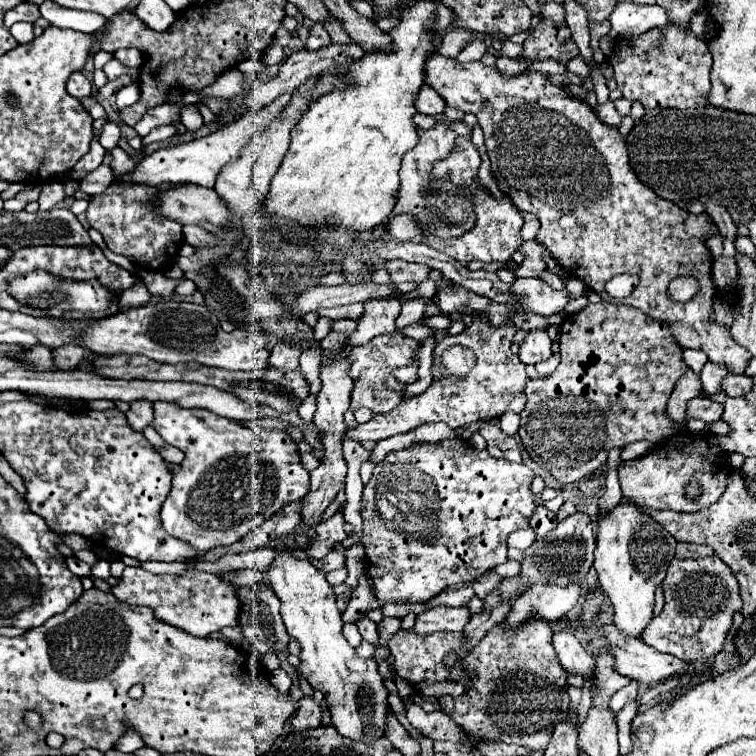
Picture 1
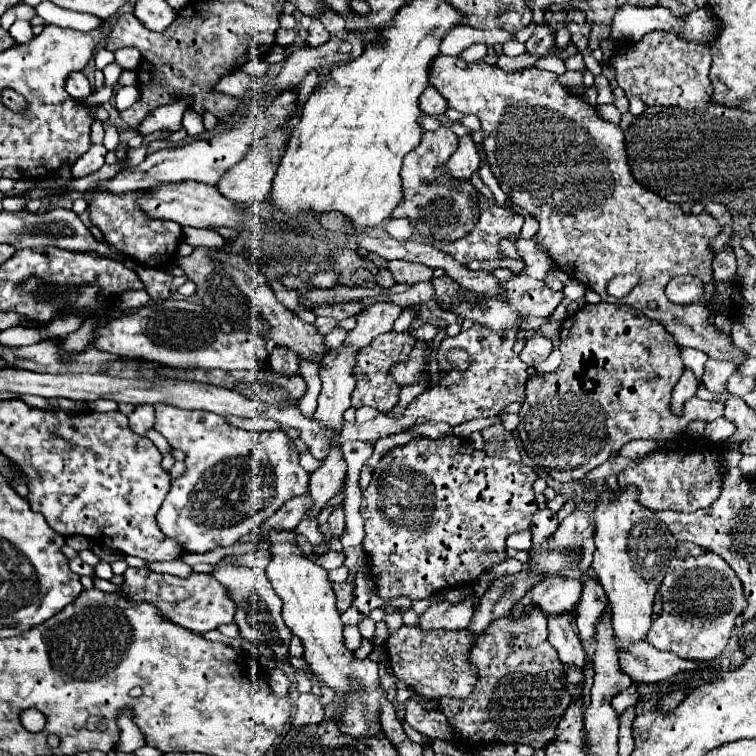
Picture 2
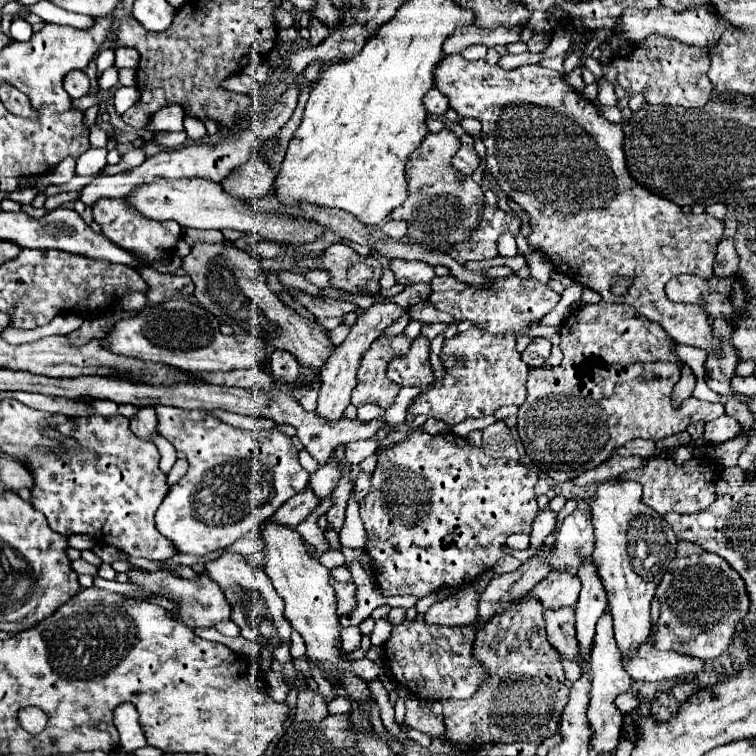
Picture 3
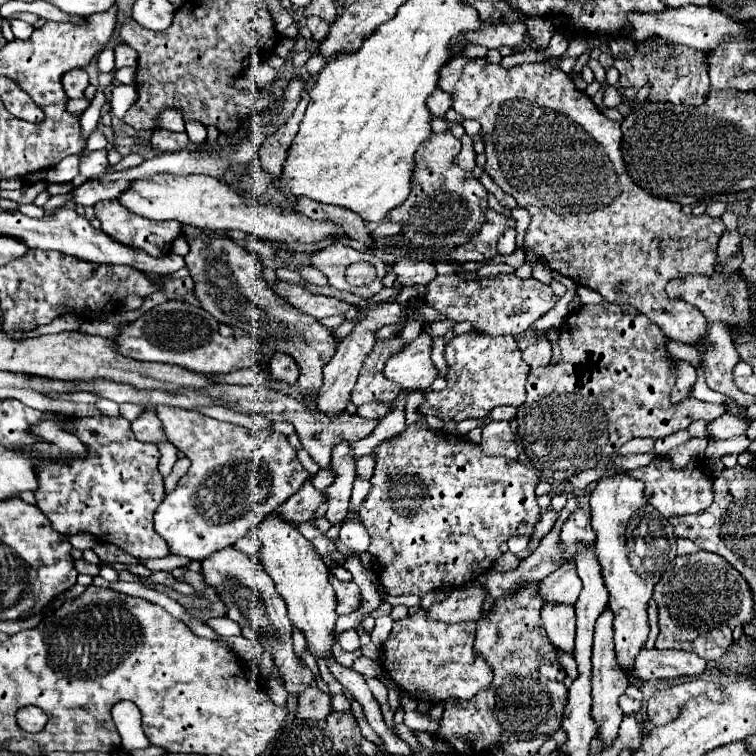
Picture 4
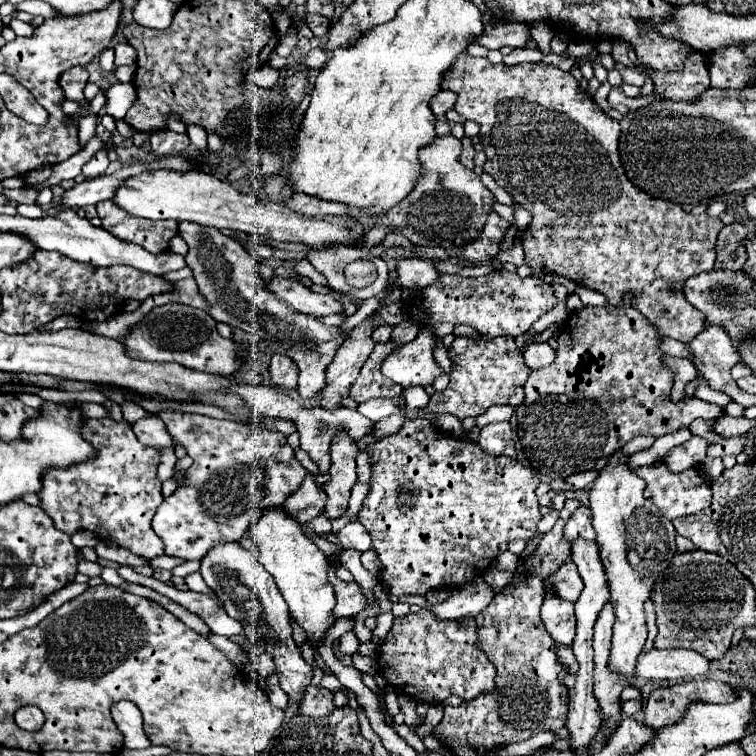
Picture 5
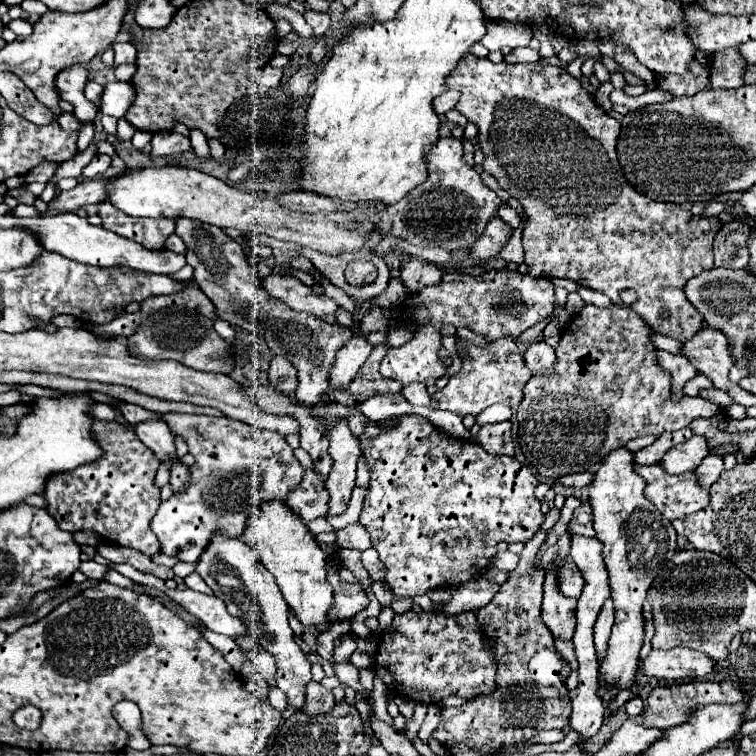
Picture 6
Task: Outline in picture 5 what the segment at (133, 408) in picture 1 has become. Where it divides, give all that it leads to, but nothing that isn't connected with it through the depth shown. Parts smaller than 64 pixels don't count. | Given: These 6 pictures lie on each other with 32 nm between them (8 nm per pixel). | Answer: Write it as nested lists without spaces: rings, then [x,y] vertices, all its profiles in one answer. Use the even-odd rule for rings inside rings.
[[[150,414],[142,420],[136,420],[132,424],[132,430],[136,434],[136,438],[146,444],[146,446],[152,446],[156,450],[162,450],[162,448],[168,448],[168,446],[174,446],[172,438],[168,436],[166,432],[166,426],[164,422],[156,416],[156,414]]]

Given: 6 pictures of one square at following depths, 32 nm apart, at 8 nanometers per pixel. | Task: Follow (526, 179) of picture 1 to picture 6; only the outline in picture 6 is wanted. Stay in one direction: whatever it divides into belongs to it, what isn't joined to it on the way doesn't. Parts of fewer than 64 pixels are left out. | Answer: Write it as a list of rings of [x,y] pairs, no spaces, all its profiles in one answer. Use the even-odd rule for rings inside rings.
[[[468,54],[460,58],[452,76],[448,76],[446,88],[460,92],[456,110],[478,126],[478,142],[486,154],[484,170],[492,174],[500,188],[516,198],[530,216],[522,232],[522,246],[526,252],[524,264],[532,276],[568,278],[606,294],[616,306],[622,306],[620,292],[632,288],[638,298],[630,308],[636,310],[654,332],[680,342],[690,340],[702,328],[704,318],[686,300],[684,286],[688,278],[714,266],[712,244],[722,222],[704,214],[696,218],[678,204],[664,204],[662,200],[640,196],[640,192],[624,180],[616,156],[620,122],[594,102],[580,80],[558,66],[540,62],[492,64],[488,58]]]

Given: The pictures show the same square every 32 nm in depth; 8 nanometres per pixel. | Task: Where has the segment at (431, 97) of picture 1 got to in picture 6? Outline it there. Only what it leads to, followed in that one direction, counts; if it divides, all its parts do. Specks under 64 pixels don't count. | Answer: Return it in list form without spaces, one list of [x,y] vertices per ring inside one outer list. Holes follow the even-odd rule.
[[[446,90],[446,92],[442,92],[440,96],[436,96],[436,100],[432,100],[434,104],[434,112],[442,118],[448,110],[452,110],[454,106],[456,106],[456,102],[458,102],[458,98],[460,98],[460,92],[456,92],[456,90]]]

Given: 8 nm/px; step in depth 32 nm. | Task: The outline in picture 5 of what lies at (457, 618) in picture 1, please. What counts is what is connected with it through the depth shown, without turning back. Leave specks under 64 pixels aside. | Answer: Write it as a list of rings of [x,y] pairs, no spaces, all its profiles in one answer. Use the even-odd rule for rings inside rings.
[[[476,578],[460,588],[454,588],[448,600],[432,604],[430,610],[440,620],[464,620],[464,616],[476,618],[490,604],[492,596],[492,588],[482,578]]]

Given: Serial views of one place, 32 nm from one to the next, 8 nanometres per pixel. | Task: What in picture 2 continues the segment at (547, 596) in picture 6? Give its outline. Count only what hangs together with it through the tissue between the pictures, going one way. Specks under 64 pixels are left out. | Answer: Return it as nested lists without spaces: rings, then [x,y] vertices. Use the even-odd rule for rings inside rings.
[[[568,612],[560,616],[548,616],[548,630],[550,630],[550,644],[556,648],[558,658],[566,666],[574,666],[586,670],[592,662],[572,628],[572,616]]]

